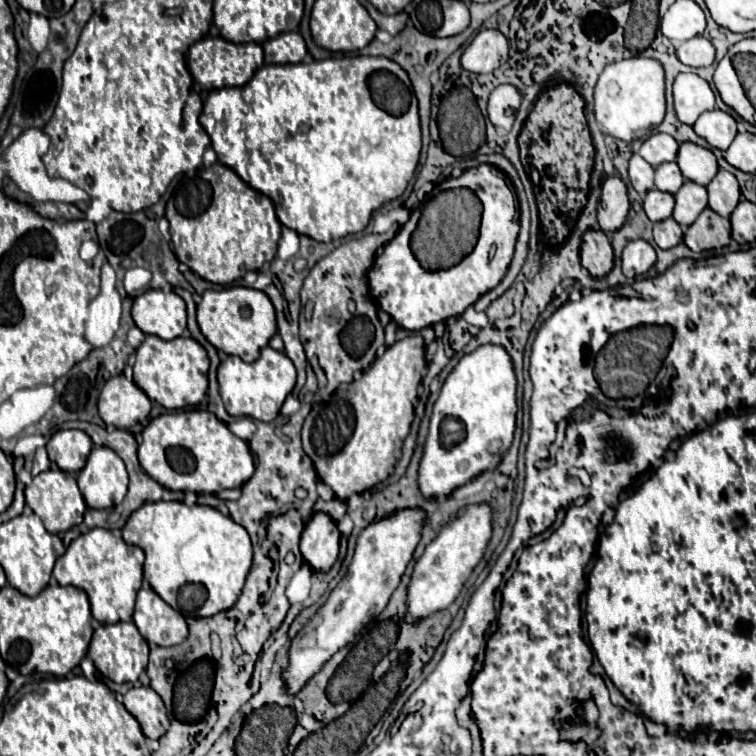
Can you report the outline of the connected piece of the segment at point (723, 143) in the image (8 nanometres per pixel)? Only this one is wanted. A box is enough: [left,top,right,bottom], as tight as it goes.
[692,108,736,152]

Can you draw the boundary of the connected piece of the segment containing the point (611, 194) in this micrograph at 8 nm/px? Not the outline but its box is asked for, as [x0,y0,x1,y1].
[598,174,630,236]

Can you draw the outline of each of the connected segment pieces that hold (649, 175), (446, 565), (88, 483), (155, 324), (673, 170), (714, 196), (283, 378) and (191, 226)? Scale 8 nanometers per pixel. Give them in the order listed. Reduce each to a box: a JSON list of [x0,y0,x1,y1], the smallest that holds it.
[[628,154,654,196],[404,504,492,624],[78,448,128,508],[132,288,186,340],[656,162,684,194],[706,170,740,218],[218,346,296,422],[166,162,282,284]]

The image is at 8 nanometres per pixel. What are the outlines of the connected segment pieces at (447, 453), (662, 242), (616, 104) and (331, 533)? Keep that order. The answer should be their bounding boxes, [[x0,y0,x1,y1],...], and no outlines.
[[418,344,516,500],[654,218,684,250],[594,54,666,142],[300,512,340,572]]

